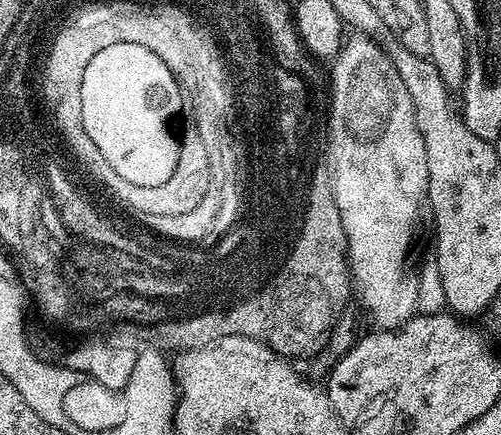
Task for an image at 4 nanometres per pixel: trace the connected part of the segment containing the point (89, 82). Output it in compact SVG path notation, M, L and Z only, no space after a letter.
M112 43L112 47L106 47L94 55L85 68L81 106L86 137L92 139L99 155L108 163L108 167L112 167L112 171L116 171L116 175L139 190L153 191L178 172L180 150L177 139L170 134L170 120L177 115L182 97L184 101L180 82L165 65L159 52L136 43Z

